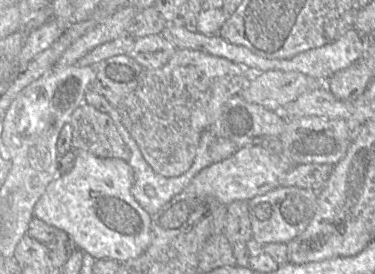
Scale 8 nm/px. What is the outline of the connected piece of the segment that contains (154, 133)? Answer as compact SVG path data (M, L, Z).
M177 50L161 68L145 69L137 88L115 108L152 169L164 177L176 177L191 167L201 133L215 121L222 106L232 96L241 93L251 77L245 68L225 58L196 50Z

